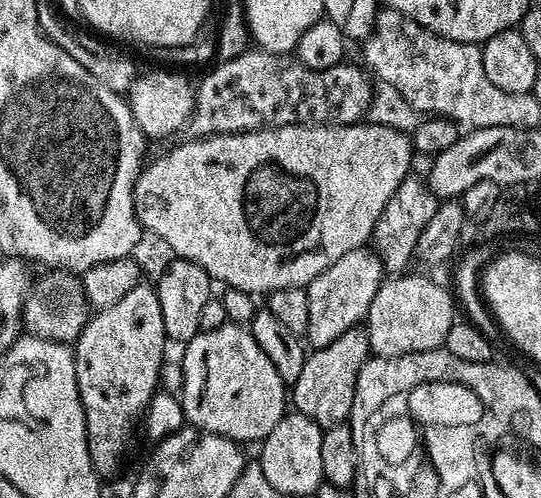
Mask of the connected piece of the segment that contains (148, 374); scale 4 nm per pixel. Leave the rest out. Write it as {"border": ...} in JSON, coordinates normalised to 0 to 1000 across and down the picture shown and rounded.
{"border":[[[270,568],[250,572],[246,584],[238,584],[231,600],[216,600],[209,616],[181,622],[135,687],[139,759],[157,833],[161,896],[168,936],[185,960],[209,956],[226,938],[227,924],[242,902],[250,859],[255,853],[259,859],[272,827],[272,811],[296,779],[294,747],[301,741],[301,699],[307,693],[312,693],[312,679],[305,665],[305,641],[298,641],[294,592],[285,570]]]}

